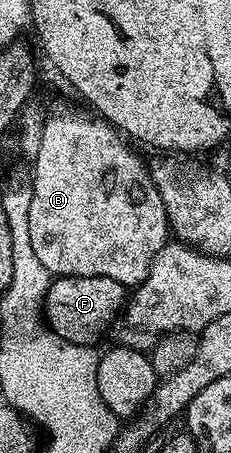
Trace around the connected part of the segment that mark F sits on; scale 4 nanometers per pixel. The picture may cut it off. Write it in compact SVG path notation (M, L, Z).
M54 277L46 292L44 320L53 333L60 335L60 339L64 339L68 343L76 343L77 345L93 346L95 344L94 340L105 329L107 332L113 326L127 300L127 286L121 285L116 279L108 279L107 277Z

